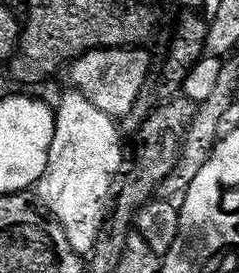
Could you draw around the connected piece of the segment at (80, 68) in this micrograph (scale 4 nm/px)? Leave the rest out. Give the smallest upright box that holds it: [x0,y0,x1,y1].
[69,47,150,121]

